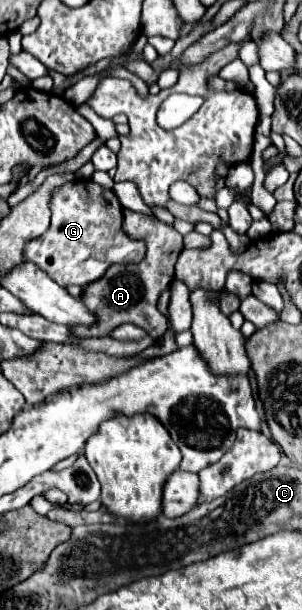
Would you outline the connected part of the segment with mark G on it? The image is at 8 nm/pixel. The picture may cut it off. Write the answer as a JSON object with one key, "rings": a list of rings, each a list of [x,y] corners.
{"rings":[[[77,179],[73,183],[57,187],[57,191],[53,191],[51,195],[49,205],[51,205],[51,227],[43,235],[29,239],[23,247],[23,253],[27,261],[33,261],[37,267],[41,267],[61,287],[67,285],[85,287],[93,279],[99,279],[111,263],[137,263],[145,257],[147,251],[145,241],[131,239],[123,229],[123,207],[113,189],[105,189],[91,179]]]}

